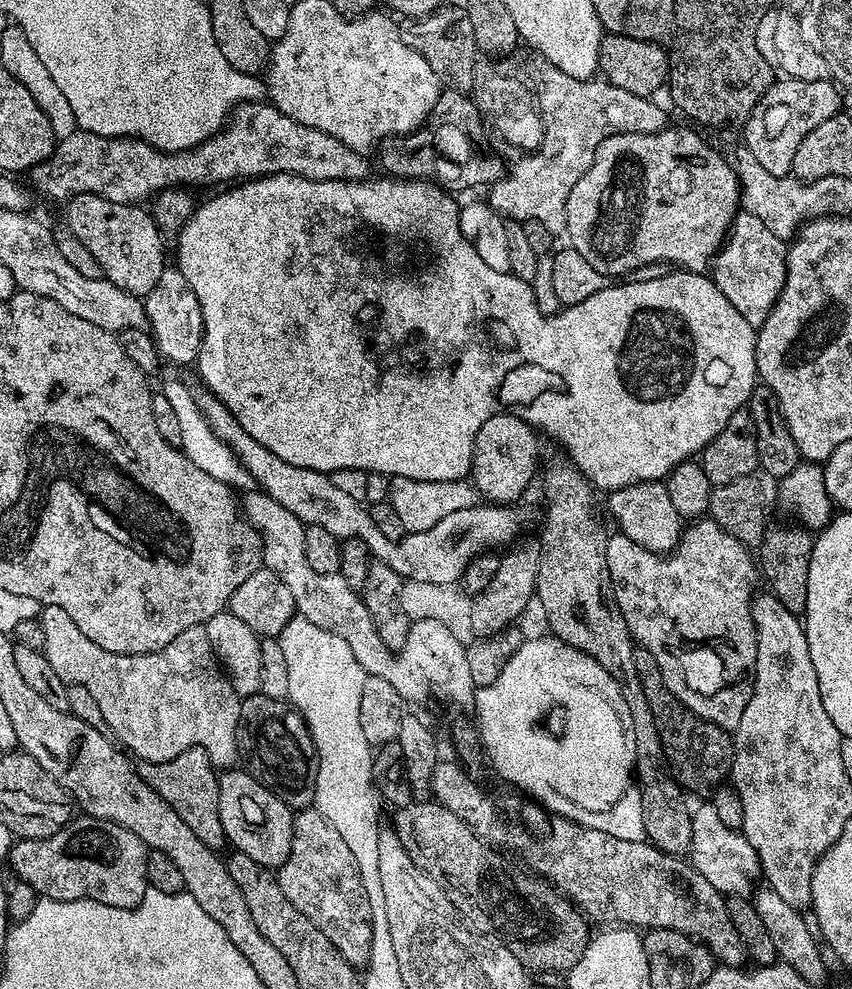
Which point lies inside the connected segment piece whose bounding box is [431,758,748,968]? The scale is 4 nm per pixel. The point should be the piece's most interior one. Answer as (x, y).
(632, 883)

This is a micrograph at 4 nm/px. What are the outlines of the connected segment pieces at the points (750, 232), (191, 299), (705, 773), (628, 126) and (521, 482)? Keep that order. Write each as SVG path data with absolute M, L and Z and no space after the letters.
M743 210L737 211L732 219L724 244L716 253L716 259L710 265L713 282L726 294L730 306L746 318L753 326L766 322L776 299L782 294L786 282L786 262L788 244L778 234L773 234L754 214Z
M165 267L162 278L158 278L158 286L143 297L147 327L150 329L161 357L172 364L195 365L196 356L200 352L200 337L204 334L204 319L198 306L198 298L194 290L190 290L190 282L180 273L179 267Z
M637 647L634 666L638 666L638 678L642 682L642 690L646 690L646 703L650 705L650 714L654 714L654 726L658 726L658 738L662 738L662 750L676 783L689 793L708 794L721 787L732 771L732 736L725 729L697 718L682 701L670 694L666 682L662 682L658 662L654 662L645 648Z
M517 50L509 52L507 56L481 59L476 66L470 96L483 123L488 123L493 134L500 139L501 148L498 152L507 165L504 177L491 185L488 193L492 193L486 196L486 203L505 218L542 222L542 226L549 228L553 234L565 227L564 211L570 190L574 190L578 178L590 170L594 154L607 136L627 132L659 132L670 124L667 114L660 112L655 99L630 94L630 90L622 90L622 86L614 86L603 78L570 78L570 74L558 70L554 62L531 50Z
M501 414L492 416L478 430L478 438L474 438L474 454L470 465L470 480L476 485L476 491L488 502L512 502L516 500L532 484L532 479L537 479L536 463L540 460L540 444L536 429L517 416Z

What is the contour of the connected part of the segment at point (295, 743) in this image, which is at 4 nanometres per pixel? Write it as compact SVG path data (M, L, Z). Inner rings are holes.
M259 694L245 696L240 701L238 752L243 767L266 790L270 790L293 810L303 810L312 804L317 792L318 762L316 747L300 713L288 700L275 700Z

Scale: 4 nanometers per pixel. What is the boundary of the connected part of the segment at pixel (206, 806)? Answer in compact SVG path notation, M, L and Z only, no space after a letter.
M204 748L182 750L178 758L151 764L149 760L141 760L136 764L137 774L152 787L170 806L174 806L178 818L206 842L206 846L217 850L225 847L226 841L222 830L222 814L218 814L218 769L213 764Z

